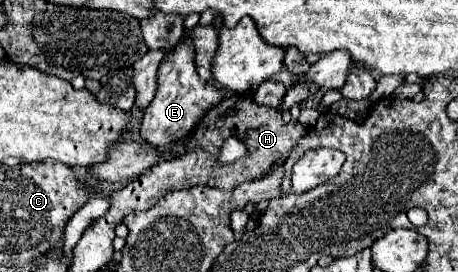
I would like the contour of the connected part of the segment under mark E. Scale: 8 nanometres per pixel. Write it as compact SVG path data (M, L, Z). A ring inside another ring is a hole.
M187 37L177 49L173 49L165 61L159 67L157 73L157 93L151 105L145 109L145 119L141 123L141 137L153 147L165 147L169 143L179 141L187 133L193 131L193 127L199 123L201 115L205 115L213 103L219 103L223 99L221 91L213 87L211 83L205 83L195 75L195 63L191 63L191 43L187 43Z

